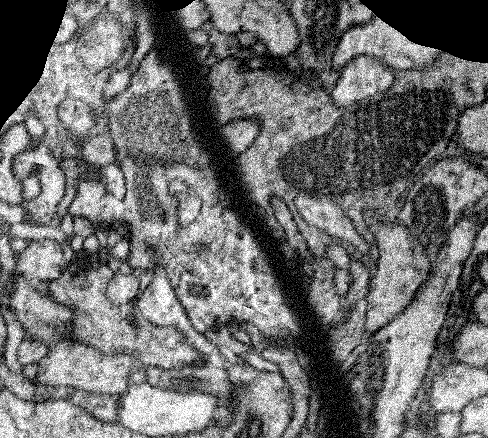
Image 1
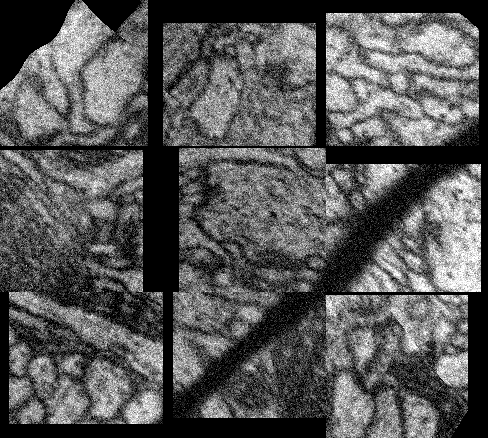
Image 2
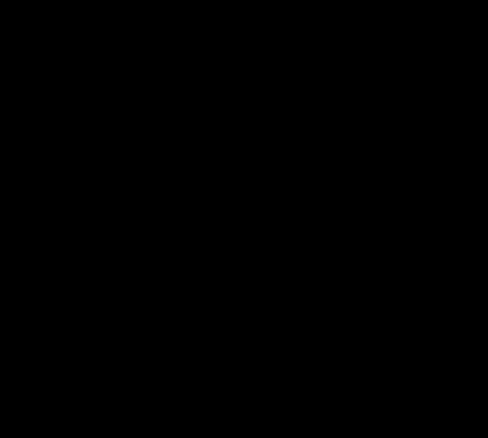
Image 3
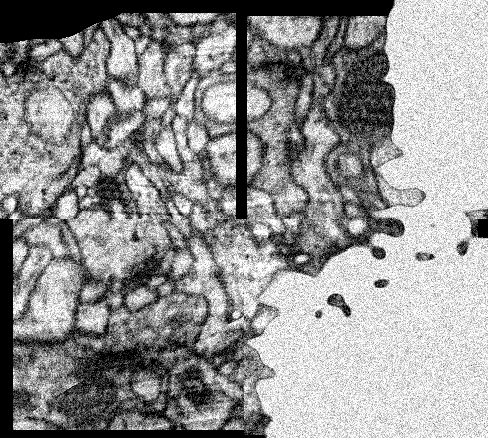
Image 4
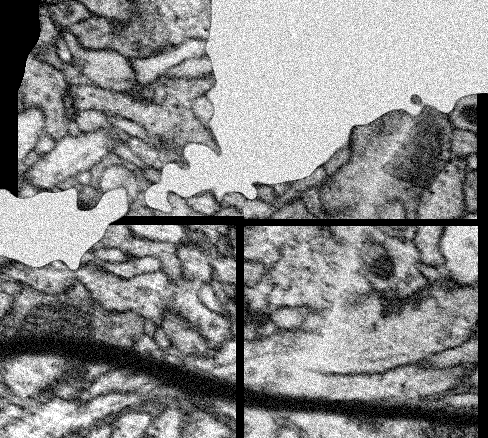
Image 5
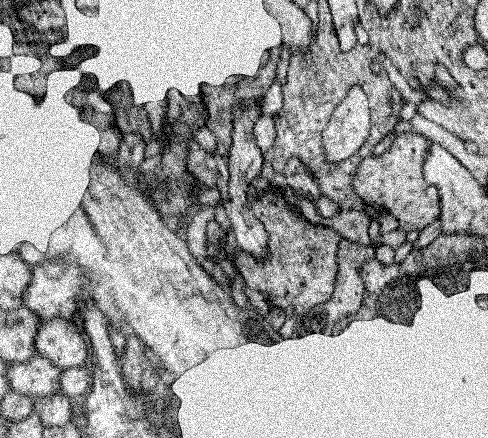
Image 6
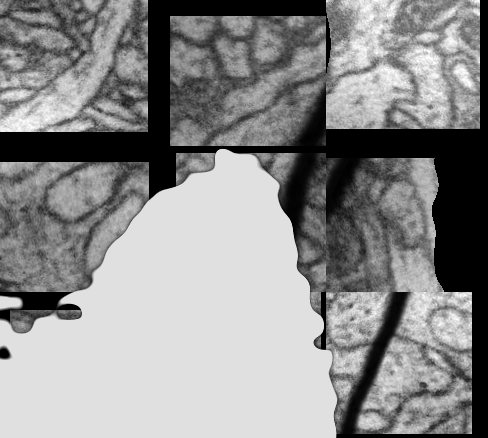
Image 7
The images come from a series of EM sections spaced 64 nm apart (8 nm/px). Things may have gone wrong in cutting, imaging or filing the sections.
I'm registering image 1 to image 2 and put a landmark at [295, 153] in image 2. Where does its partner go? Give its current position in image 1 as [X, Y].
[134, 300]

